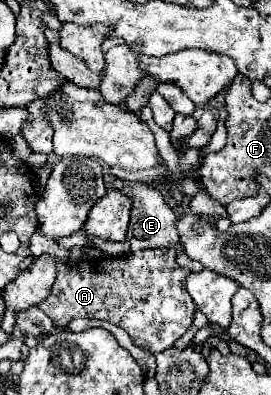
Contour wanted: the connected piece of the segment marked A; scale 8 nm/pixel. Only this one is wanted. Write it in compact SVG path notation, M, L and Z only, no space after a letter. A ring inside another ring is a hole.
M144 249L122 257L106 257L96 261L72 261L60 263L58 275L52 285L50 295L38 305L56 325L66 327L72 319L86 317L86 319L104 319L118 327L122 327L138 347L146 347L152 353L164 351L174 345L192 325L194 301L184 289L184 281L190 275L188 269L176 265L176 253L172 249Z

